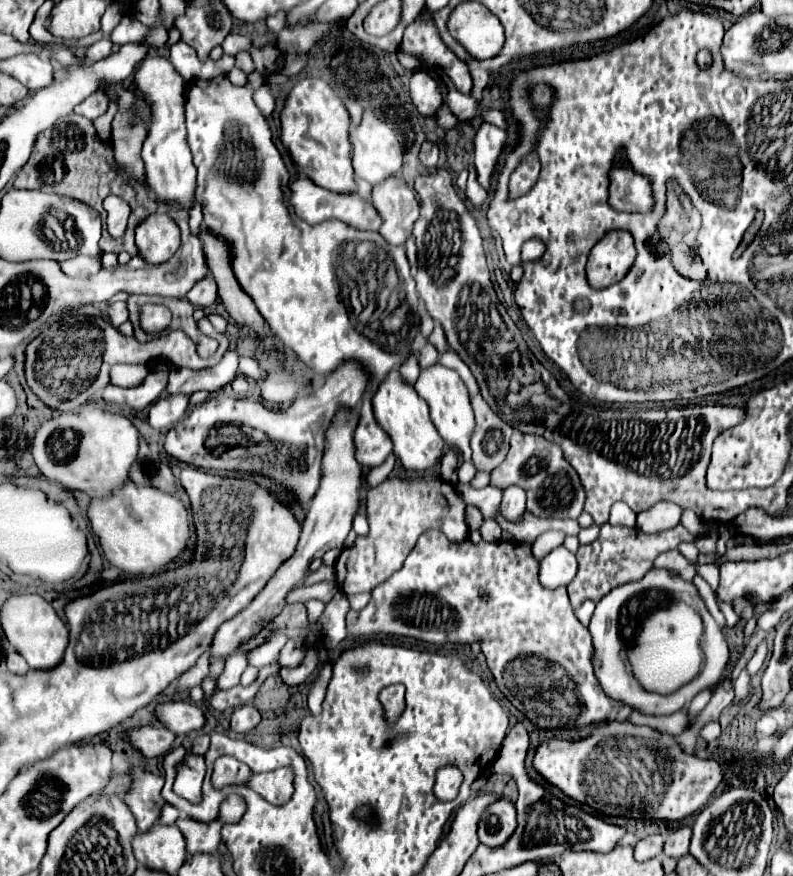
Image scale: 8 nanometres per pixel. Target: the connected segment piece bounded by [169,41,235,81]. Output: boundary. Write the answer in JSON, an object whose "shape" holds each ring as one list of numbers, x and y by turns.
{"shape":[[177,41,169,51,171,51,171,61,173,61,175,69,187,81,193,81,193,79,213,79,213,77,219,75,226,75,235,65,235,55,227,55,227,53,219,61,211,59,201,61,197,57,195,49,189,47,183,41]]}

